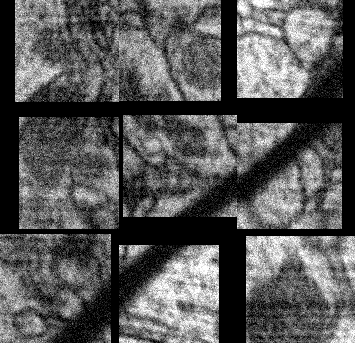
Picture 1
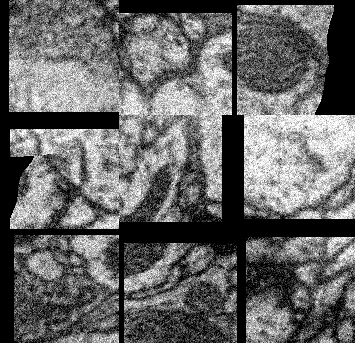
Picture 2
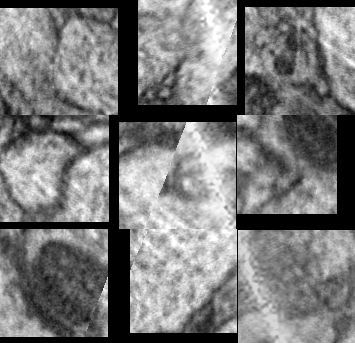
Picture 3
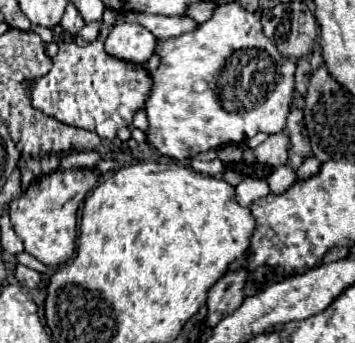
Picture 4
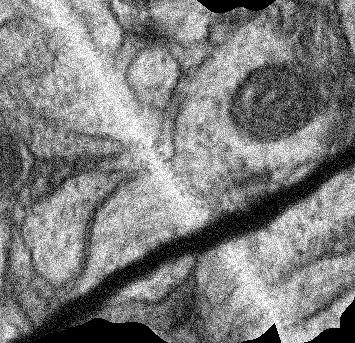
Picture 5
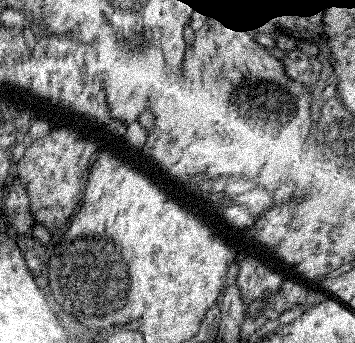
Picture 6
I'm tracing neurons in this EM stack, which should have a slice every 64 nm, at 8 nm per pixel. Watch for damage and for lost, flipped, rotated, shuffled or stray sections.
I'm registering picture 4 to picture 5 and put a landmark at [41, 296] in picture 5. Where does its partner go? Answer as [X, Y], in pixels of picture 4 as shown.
[41, 277]

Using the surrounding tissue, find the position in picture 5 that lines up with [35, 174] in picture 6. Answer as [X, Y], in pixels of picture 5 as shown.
[38, 241]

